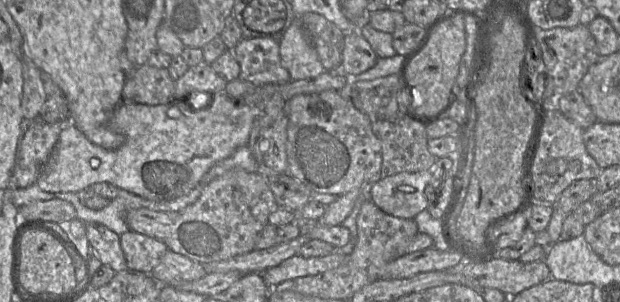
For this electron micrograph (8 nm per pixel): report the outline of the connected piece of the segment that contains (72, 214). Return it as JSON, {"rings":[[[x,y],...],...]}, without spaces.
{"rings":[[[62,199],[33,201],[18,209],[18,222],[42,221],[67,224],[77,218],[74,206]]]}

